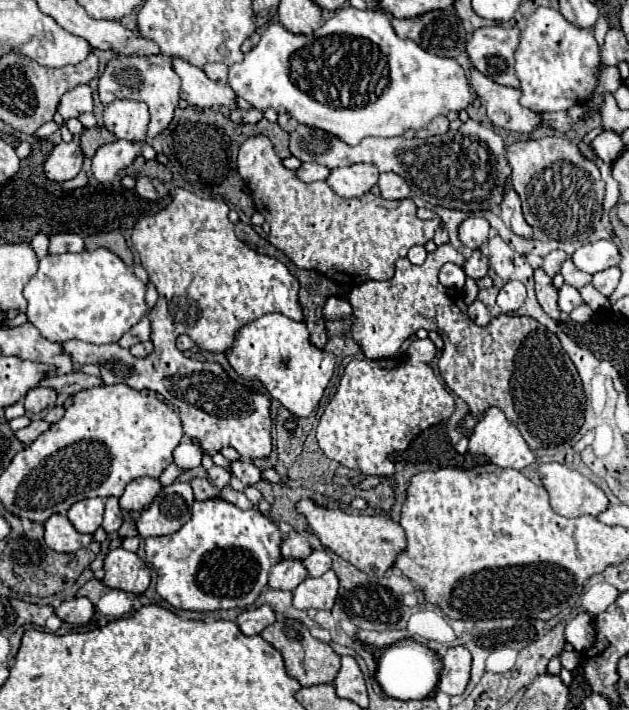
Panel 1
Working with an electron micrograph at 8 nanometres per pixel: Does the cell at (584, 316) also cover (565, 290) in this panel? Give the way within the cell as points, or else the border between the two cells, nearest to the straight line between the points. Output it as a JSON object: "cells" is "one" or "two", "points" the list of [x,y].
{"cells":"two","points":[[567,316],[570,313],[572,313],[572,311],[576,309],[576,307],[579,307],[580,305],[584,304]]}

